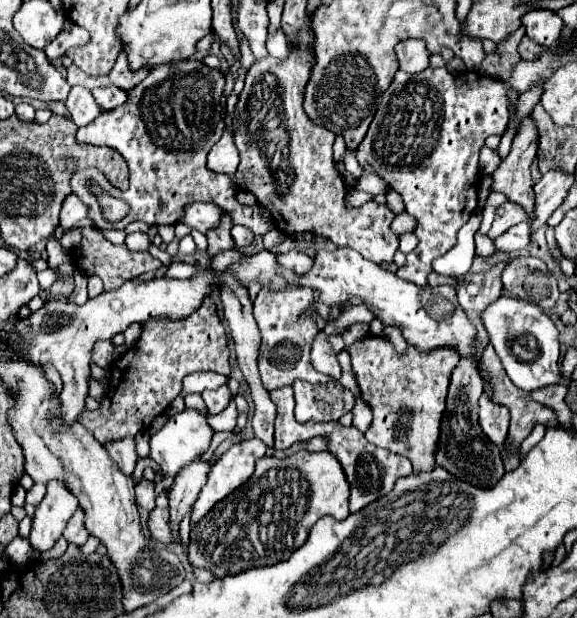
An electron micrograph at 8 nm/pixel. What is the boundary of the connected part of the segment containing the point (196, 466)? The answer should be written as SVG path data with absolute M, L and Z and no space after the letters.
M197 459L177 473L177 477L169 489L169 515L171 515L169 527L173 533L173 543L181 543L179 523L183 521L183 517L187 513L191 513L203 485L207 481L207 471L209 471L209 463Z

